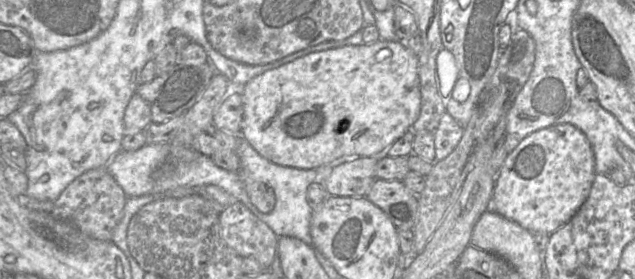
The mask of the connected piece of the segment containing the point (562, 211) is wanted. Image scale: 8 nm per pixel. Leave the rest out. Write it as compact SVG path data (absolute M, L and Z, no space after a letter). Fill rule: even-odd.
M557 124L526 136L507 155L496 178L490 209L531 233L550 235L578 212L595 178L595 160L585 134L571 124Z

